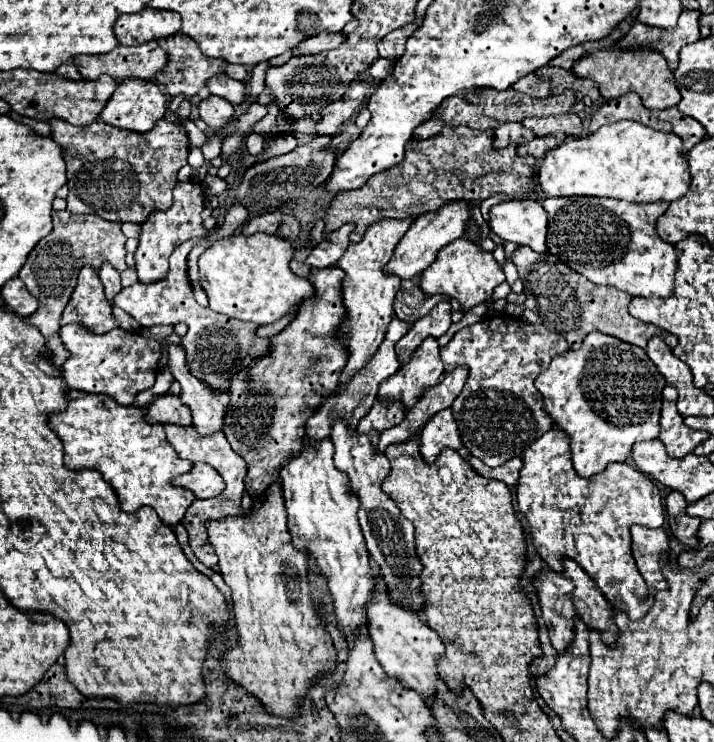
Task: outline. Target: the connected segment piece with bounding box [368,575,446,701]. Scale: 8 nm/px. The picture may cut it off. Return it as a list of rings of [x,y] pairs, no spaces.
[[[376,575],[376,589],[374,589],[374,599],[368,605],[368,631],[370,639],[374,643],[374,653],[384,671],[398,679],[406,689],[416,691],[422,695],[424,701],[430,701],[438,693],[438,669],[436,663],[444,655],[444,643],[428,625],[420,621],[420,615],[414,611],[406,611],[400,605],[388,601],[388,593],[384,589],[382,579]]]

